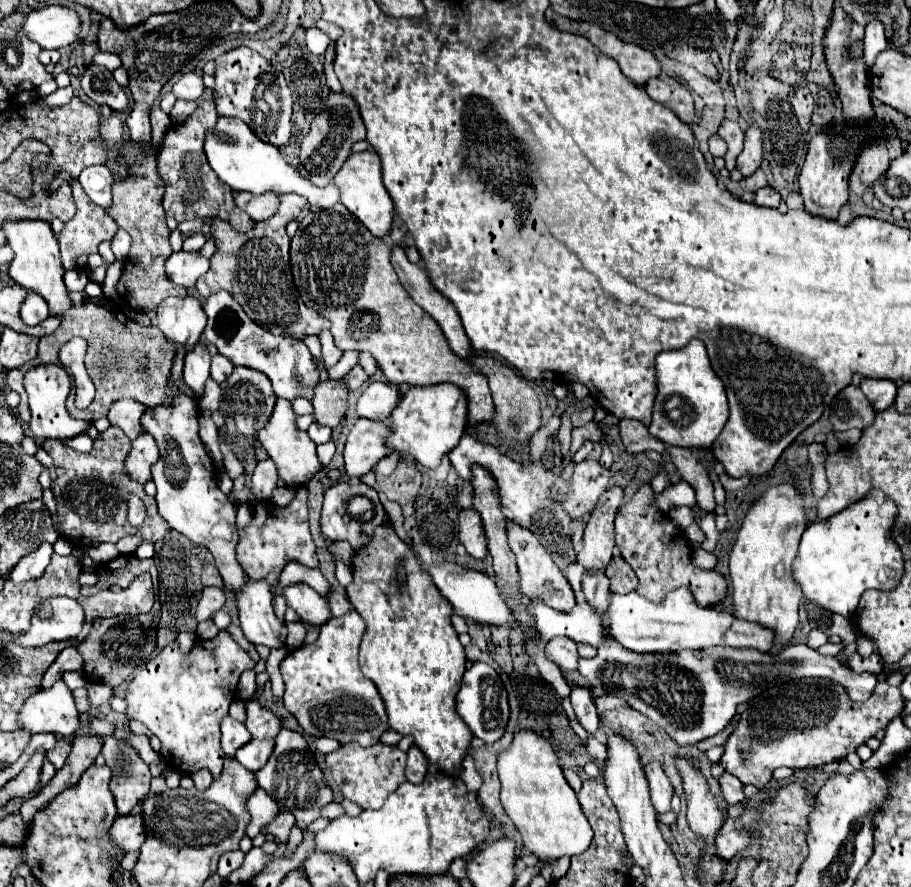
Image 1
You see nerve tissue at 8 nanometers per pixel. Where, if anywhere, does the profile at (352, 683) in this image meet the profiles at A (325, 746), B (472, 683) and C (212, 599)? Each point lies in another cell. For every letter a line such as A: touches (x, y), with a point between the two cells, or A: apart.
A: touches (327, 737)
B: apart
C: apart

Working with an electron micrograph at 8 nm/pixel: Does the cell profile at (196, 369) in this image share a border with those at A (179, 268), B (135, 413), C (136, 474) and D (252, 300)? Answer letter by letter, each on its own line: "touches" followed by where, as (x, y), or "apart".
A: apart
B: apart
C: apart
D: apart

